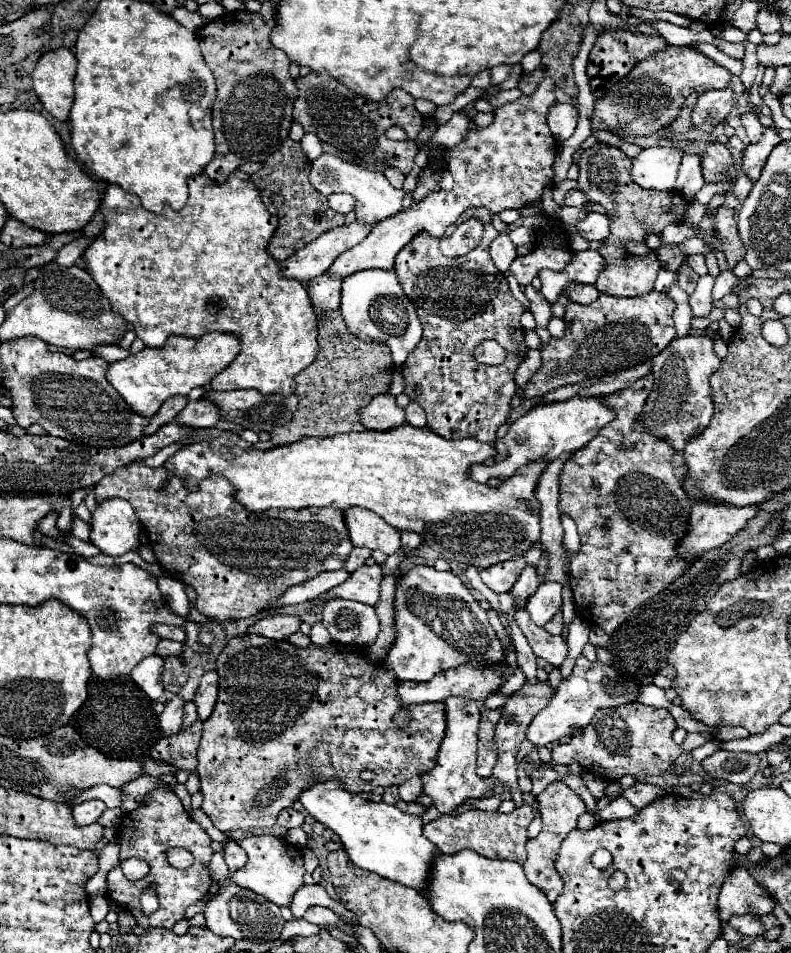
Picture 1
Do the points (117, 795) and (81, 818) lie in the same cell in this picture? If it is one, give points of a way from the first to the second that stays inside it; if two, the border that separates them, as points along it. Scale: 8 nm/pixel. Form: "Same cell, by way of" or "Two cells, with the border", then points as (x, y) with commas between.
Two cells, with the border (73, 806), (87, 800), (99, 799), (106, 804), (107, 808)

